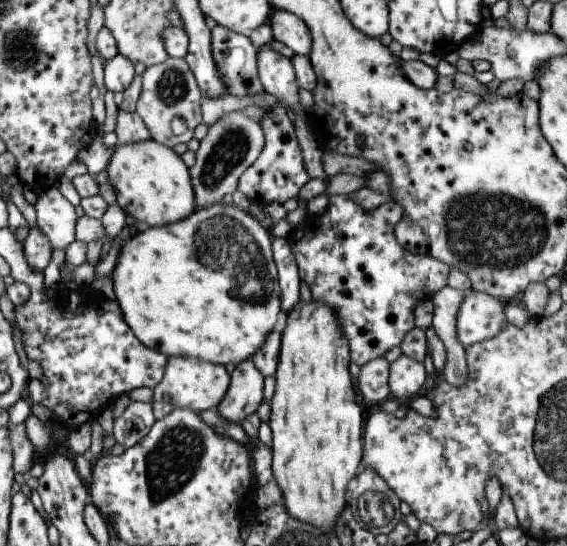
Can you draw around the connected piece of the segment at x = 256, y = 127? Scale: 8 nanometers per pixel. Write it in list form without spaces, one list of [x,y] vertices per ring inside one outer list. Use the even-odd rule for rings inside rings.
[[[240,111],[225,113],[209,125],[205,137],[199,141],[195,162],[187,168],[196,209],[220,204],[226,193],[231,195],[236,189],[238,177],[258,157],[262,148],[260,124]]]

